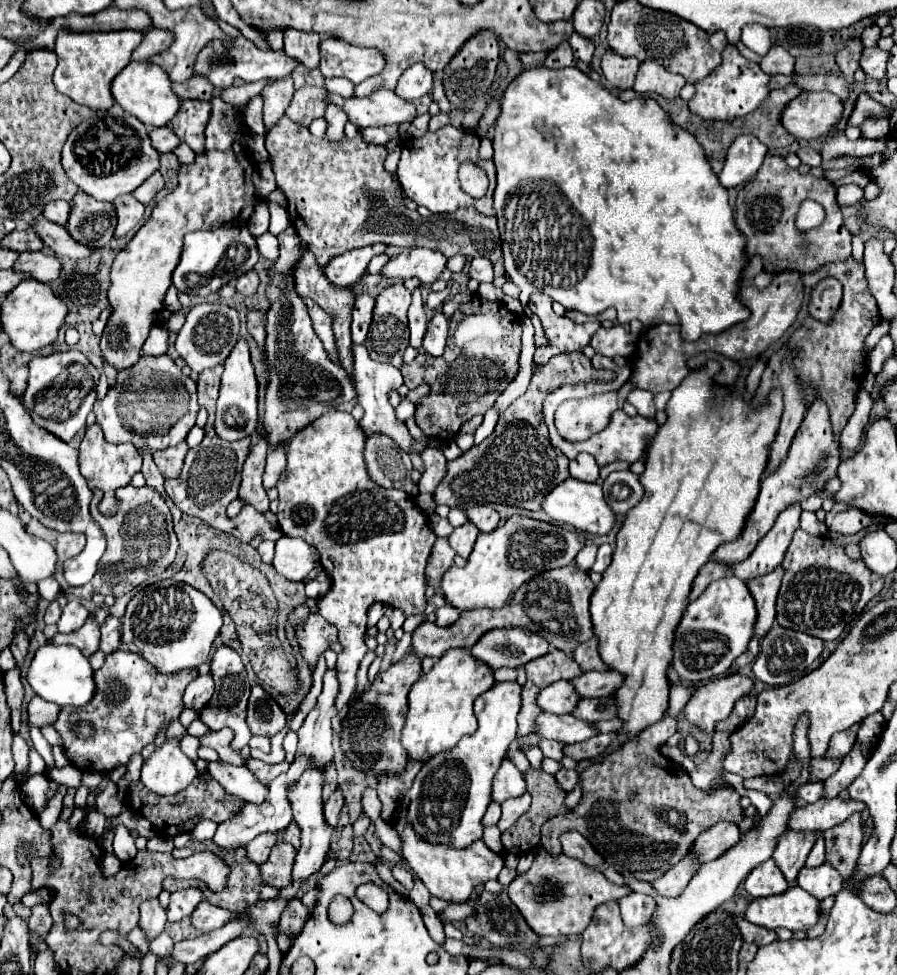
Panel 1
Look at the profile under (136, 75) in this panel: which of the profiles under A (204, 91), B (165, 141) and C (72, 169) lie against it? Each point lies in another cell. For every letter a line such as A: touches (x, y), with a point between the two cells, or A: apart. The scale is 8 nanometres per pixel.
A: touches (174, 92)
B: touches (157, 126)
C: touches (131, 115)

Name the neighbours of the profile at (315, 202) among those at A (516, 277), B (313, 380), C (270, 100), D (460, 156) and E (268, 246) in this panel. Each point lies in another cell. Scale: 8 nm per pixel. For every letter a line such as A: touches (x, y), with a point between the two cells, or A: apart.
A: touches (500, 236)
B: touches (296, 232)
C: touches (276, 122)
D: touches (466, 206)
E: apart

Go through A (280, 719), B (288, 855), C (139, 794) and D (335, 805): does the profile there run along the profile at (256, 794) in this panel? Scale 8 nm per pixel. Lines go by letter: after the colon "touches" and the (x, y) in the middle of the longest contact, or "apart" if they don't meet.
A: apart
B: apart
C: touches (226, 790)
D: apart

